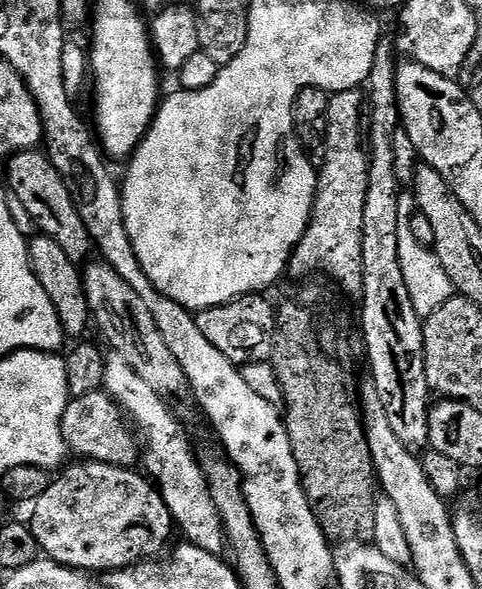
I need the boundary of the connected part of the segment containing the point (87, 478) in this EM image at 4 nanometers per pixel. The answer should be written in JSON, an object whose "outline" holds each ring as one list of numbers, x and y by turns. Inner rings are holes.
{"outline":[[88,460,74,463,74,466,66,465,56,475,58,478,54,477,46,491,32,503,33,515,27,518,27,525,33,529,35,540,41,546,41,554,61,566,68,566,70,570,82,572,122,570,137,562,164,555,170,545,169,537,175,534,175,523,161,498,160,489,144,473,128,466]]}

